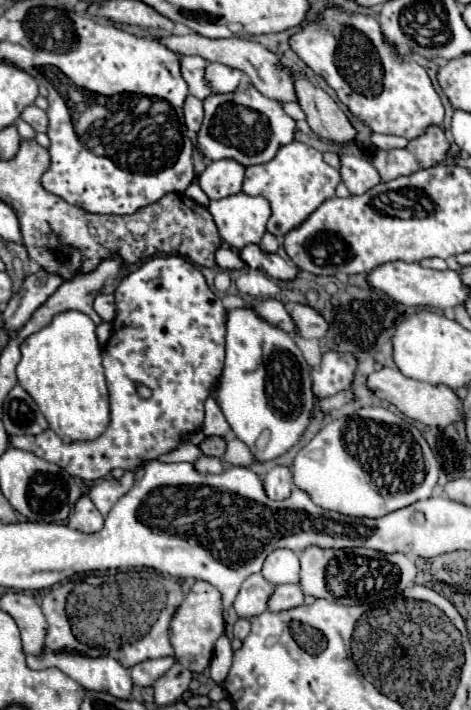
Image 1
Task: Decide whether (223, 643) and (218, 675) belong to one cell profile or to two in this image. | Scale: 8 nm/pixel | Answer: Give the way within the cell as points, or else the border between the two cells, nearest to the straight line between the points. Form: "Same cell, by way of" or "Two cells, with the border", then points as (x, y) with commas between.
Same cell, by way of (222, 659)

